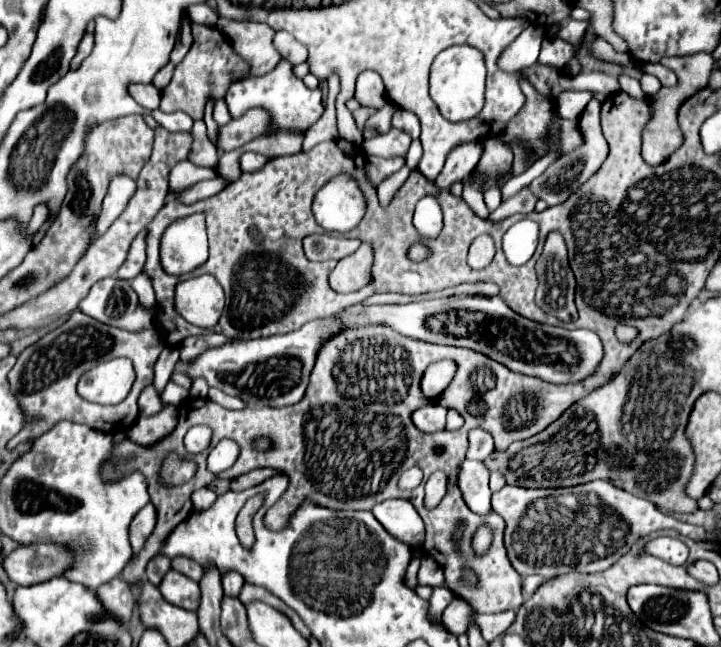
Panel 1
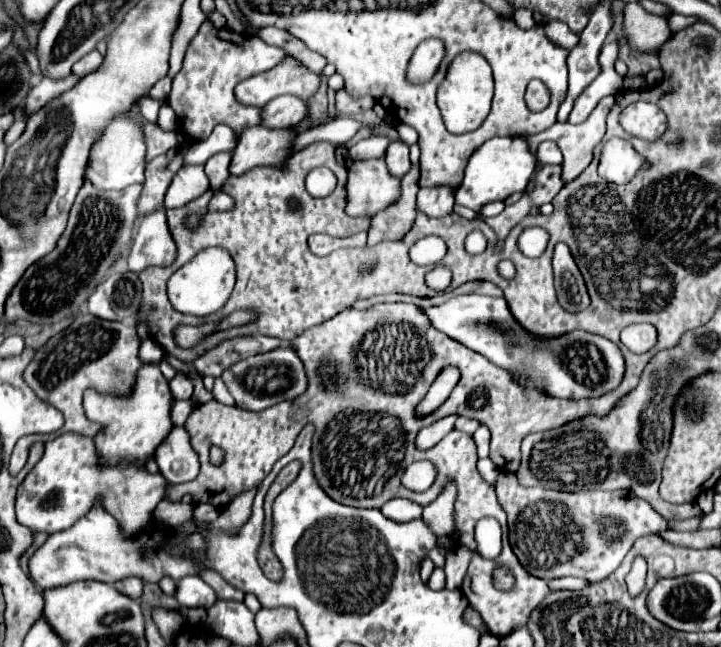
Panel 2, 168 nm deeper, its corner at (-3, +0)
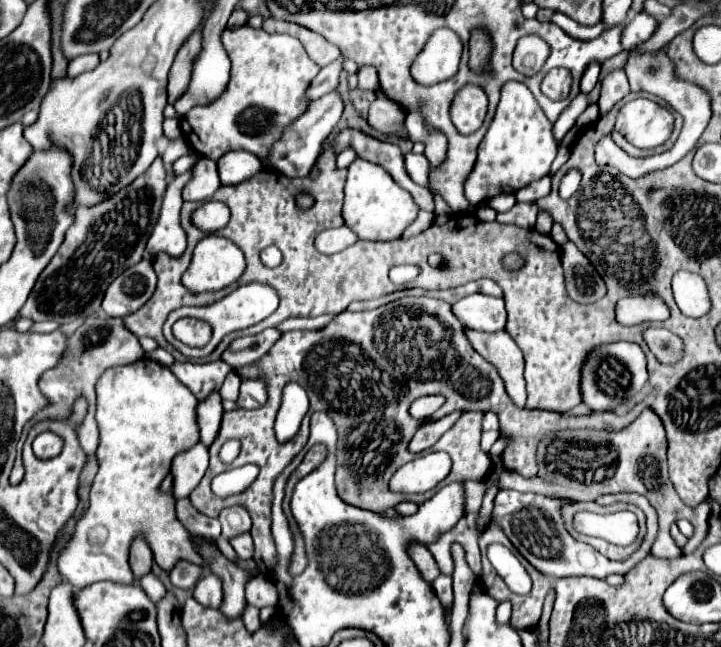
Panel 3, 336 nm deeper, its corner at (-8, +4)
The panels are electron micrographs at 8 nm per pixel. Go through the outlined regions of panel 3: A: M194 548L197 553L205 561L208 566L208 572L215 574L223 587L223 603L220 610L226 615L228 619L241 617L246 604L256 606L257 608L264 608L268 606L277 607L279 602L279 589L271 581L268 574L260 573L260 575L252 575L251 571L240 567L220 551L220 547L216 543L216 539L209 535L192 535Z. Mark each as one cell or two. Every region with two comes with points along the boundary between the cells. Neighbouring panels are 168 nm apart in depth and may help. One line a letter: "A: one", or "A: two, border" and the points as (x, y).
A: two, border (254, 576), (244, 586), (244, 596), (247, 603)

